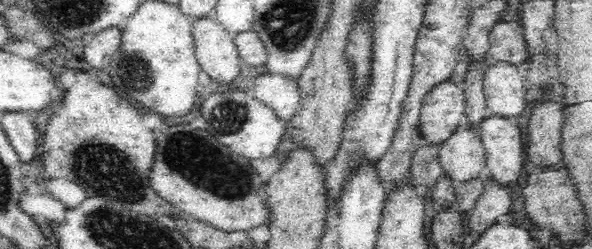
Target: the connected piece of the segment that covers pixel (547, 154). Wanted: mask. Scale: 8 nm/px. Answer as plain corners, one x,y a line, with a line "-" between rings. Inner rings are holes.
549,101
533,106
528,121
528,148
526,148
529,166
559,164
563,160
561,149
564,124
563,102

